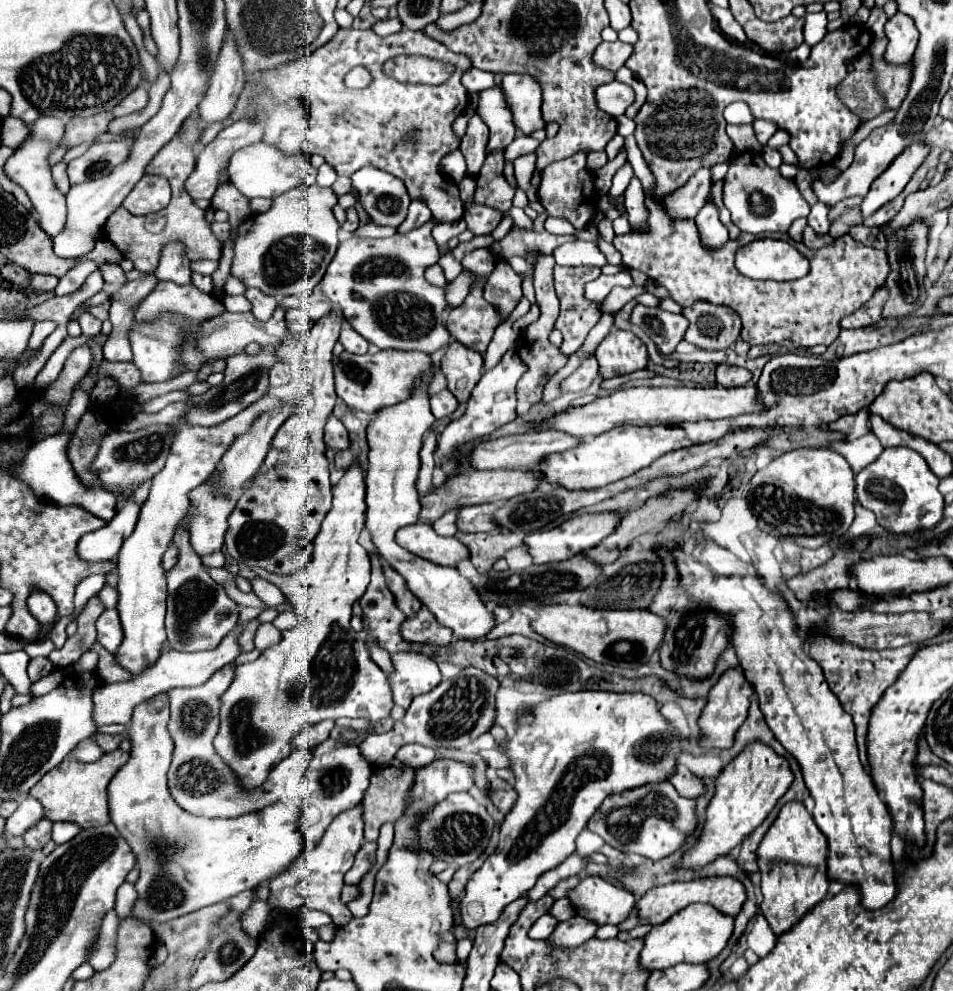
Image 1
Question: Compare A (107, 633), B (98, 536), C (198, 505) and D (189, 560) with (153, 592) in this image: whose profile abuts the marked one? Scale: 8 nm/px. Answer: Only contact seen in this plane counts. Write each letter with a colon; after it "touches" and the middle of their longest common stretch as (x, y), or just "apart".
A: touches (122, 629)
B: touches (131, 532)
C: touches (190, 492)
D: touches (165, 609)

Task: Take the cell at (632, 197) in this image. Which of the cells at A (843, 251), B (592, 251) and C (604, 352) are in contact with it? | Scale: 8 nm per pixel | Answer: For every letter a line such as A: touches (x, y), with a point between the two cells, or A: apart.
A: touches (647, 221)
B: apart
C: apart

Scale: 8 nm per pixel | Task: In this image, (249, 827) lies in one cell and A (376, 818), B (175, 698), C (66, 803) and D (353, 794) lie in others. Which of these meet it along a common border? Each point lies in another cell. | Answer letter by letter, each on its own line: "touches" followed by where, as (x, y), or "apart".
A: apart
B: touches (172, 794)
C: touches (107, 788)
D: touches (303, 837)

